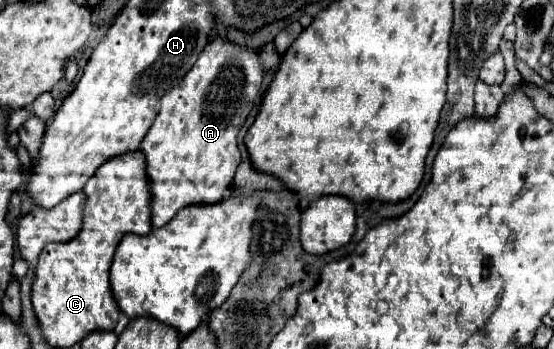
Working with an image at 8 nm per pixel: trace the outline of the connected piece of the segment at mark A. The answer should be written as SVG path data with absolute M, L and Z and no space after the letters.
M216 36L202 50L186 78L166 92L158 118L140 146L150 180L154 228L170 222L184 206L218 204L232 196L226 190L232 186L234 170L240 162L236 136L252 110L262 74L258 52L242 50Z

